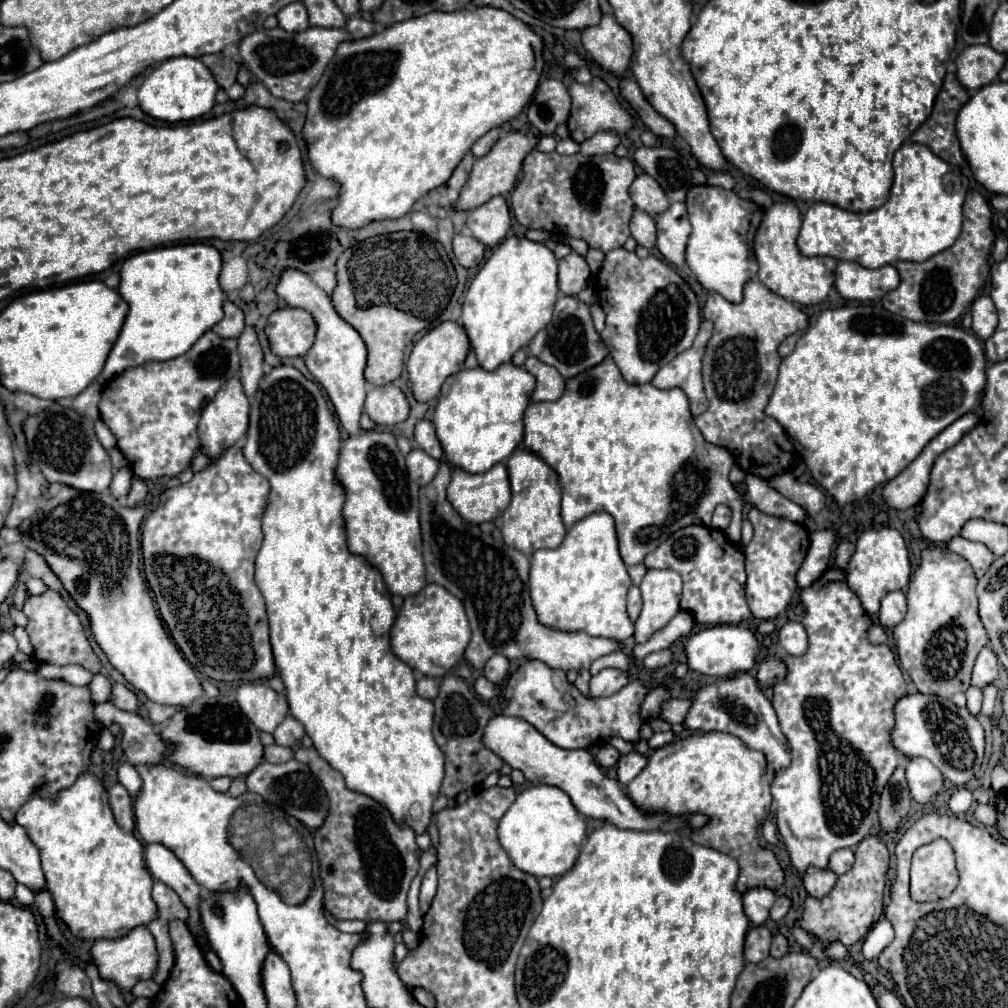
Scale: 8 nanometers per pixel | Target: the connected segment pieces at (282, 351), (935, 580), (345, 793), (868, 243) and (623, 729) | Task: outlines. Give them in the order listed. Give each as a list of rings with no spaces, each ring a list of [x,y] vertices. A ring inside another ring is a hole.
[[[282,307],[268,317],[266,335],[278,357],[306,355],[316,337],[316,321],[304,309]]]
[[[926,549],[922,551],[922,563],[912,575],[908,587],[908,613],[900,625],[894,627],[894,641],[898,651],[900,667],[910,675],[920,693],[952,697],[956,691],[966,691],[970,687],[970,673],[974,659],[980,649],[988,643],[986,629],[978,617],[976,601],[976,577],[966,559],[956,553],[946,553],[946,549]]]
[[[314,747],[298,749],[294,757],[320,777],[330,799],[328,817],[314,835],[314,849],[324,887],[324,907],[338,919],[382,923],[404,921],[408,913],[406,895],[418,873],[420,861],[416,833],[404,821],[394,821],[388,809],[372,797],[350,791],[342,773],[332,769]]]
[[[906,143],[894,155],[894,185],[890,199],[868,213],[852,213],[830,203],[814,203],[802,221],[798,235],[798,249],[804,257],[834,257],[838,261],[856,261],[862,267],[878,269],[884,265],[894,265],[896,261],[926,261],[932,255],[948,249],[962,229],[962,203],[968,191],[968,179],[958,167],[944,163],[926,145]]]
[[[528,659],[514,671],[502,691],[506,699],[504,715],[514,715],[534,725],[548,741],[562,749],[588,749],[590,745],[604,745],[608,737],[622,737],[636,743],[640,739],[640,707],[652,687],[634,679],[624,689],[610,697],[586,697],[568,679],[562,669],[552,669],[542,661]]]

